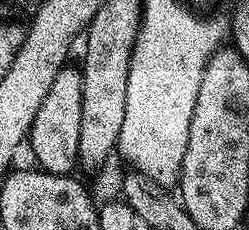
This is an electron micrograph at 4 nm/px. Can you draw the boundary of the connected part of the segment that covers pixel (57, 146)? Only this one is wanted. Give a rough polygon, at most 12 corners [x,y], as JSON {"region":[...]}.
{"region":[[79,66],[58,69],[32,122],[43,170],[77,166],[82,133]]}

